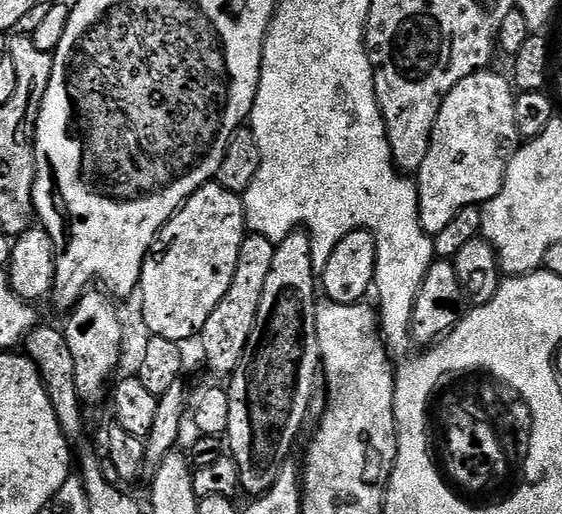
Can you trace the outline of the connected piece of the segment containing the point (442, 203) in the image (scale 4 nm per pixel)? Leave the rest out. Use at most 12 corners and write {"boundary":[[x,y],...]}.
{"boundary":[[511,79],[442,101],[416,172],[422,231],[500,192],[518,151]]}

